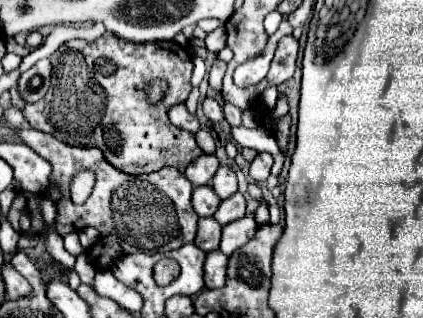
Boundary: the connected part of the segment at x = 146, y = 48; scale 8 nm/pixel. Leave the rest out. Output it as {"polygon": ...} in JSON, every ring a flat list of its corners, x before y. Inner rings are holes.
{"polygon":[[106,32,94,42,64,42,52,56,52,86,44,102,22,108,32,128,48,132,70,146,100,148,104,158,126,174,148,174,164,166,186,170,190,160,202,154,192,132,176,128,168,120,168,110,190,94,192,60,184,46,176,42,126,42],[164,78,170,88,158,106,146,104,146,82],[106,92,106,110,104,110],[114,126,120,136,114,136]]}

